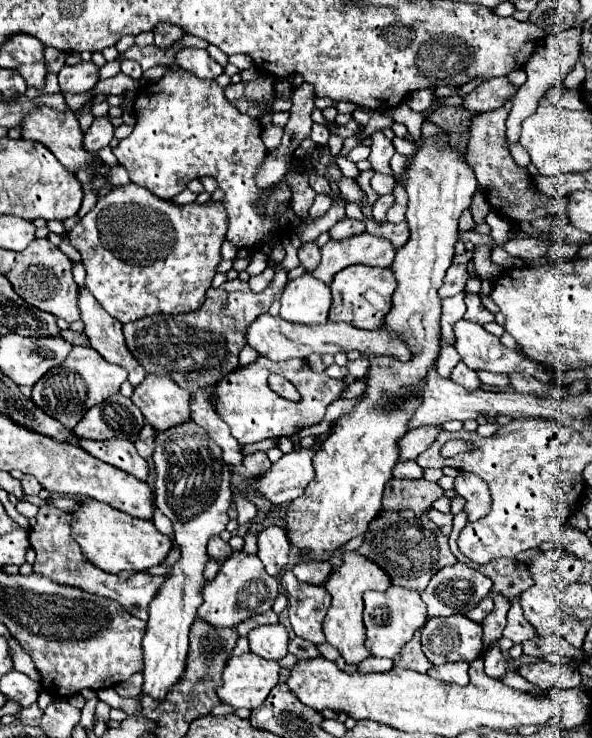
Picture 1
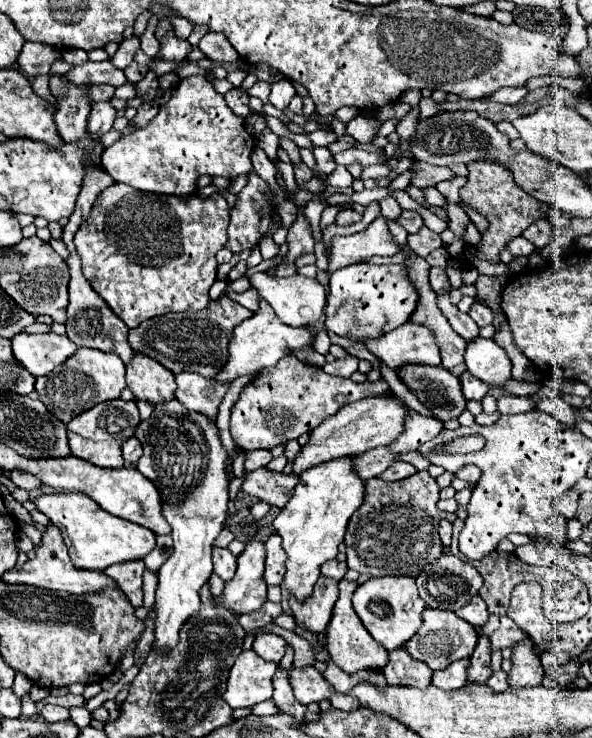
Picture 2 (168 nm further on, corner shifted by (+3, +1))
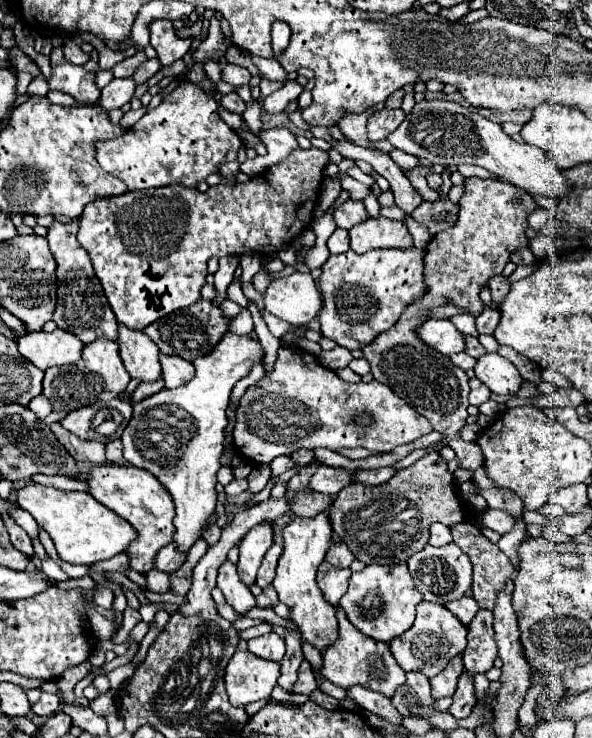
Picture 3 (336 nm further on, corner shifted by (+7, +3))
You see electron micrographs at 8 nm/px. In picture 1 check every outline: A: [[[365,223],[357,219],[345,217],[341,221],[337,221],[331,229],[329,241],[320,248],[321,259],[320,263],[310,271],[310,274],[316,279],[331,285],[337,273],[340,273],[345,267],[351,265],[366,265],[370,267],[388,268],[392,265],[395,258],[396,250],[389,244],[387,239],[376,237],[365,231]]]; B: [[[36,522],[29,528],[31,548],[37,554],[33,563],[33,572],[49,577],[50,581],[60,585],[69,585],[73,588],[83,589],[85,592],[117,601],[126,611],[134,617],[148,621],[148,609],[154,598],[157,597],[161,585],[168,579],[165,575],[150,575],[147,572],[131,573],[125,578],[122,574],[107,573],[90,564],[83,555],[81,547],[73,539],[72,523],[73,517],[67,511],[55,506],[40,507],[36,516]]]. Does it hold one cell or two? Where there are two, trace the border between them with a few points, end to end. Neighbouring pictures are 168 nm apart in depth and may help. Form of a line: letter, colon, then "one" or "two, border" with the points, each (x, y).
A: two, border (365, 232), (361, 231), (358, 234), (340, 240), (330, 239)
B: one

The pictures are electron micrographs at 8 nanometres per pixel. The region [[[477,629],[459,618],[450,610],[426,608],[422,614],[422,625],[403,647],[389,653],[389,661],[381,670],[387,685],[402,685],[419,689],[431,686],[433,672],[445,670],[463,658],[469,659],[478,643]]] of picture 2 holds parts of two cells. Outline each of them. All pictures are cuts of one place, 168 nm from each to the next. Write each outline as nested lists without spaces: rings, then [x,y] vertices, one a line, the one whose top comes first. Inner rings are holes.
[[[427,607],[422,614],[422,625],[403,647],[413,660],[418,660],[433,672],[437,672],[437,670],[445,670],[452,662],[463,658],[469,659],[469,656],[474,653],[478,638],[477,629],[454,612]]]
[[[404,647],[389,653],[389,661],[381,670],[387,685],[402,685],[419,689],[431,686],[433,671],[426,664],[413,660]]]

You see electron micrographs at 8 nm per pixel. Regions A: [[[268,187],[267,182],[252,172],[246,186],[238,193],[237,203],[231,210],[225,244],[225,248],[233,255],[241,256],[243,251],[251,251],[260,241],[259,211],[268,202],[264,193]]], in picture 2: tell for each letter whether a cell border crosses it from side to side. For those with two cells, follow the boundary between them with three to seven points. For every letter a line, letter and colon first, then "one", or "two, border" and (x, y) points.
A: one

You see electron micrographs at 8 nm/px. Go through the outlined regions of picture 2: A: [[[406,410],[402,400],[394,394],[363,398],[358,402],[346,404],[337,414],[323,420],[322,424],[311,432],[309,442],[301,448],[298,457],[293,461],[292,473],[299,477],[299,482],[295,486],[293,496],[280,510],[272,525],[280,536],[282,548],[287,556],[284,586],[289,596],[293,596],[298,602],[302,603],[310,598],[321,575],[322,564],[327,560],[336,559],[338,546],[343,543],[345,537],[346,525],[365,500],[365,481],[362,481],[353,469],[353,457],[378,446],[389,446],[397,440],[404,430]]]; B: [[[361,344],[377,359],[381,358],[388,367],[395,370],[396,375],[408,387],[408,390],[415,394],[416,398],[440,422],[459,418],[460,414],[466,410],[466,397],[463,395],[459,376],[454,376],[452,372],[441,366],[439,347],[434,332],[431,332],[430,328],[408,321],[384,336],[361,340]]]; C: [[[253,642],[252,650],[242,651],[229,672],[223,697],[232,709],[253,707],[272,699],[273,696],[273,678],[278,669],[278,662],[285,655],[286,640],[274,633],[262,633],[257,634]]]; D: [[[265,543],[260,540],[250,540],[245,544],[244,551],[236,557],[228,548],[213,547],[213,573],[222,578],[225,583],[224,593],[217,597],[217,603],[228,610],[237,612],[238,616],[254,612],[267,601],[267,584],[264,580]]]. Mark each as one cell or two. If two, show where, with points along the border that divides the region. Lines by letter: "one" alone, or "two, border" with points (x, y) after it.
A: two, border (352, 457), (337, 457), (318, 463), (308, 467), (298, 476)
B: two, border (440, 365), (410, 362), (401, 365), (395, 370)
C: two, border (252, 650), (264, 659), (277, 664)
D: two, border (237, 557), (234, 574), (225, 583)

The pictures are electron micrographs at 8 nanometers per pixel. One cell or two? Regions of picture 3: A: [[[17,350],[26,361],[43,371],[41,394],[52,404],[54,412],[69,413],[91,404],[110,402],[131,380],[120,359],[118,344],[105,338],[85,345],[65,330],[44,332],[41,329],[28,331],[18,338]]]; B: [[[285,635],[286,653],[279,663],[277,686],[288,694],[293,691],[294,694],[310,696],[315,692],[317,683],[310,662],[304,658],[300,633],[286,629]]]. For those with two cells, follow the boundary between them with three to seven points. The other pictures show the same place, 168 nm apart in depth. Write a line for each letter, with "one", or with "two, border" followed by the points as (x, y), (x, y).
A: two, border (85, 345), (81, 350), (81, 355), (73, 363), (47, 367), (43, 371)
B: two, border (304, 659), (297, 669), (292, 687), (293, 690)

